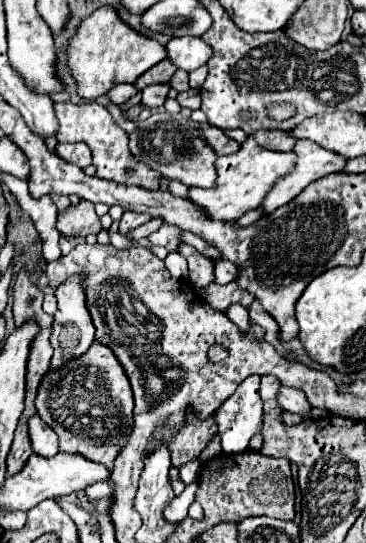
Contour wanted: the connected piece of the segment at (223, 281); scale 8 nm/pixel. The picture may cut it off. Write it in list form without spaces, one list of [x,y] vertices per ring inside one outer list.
[[[224,259],[216,263],[216,283],[218,285],[228,285],[228,283],[236,281],[238,275],[240,275],[240,271],[238,271],[238,267],[234,263],[224,261]]]

